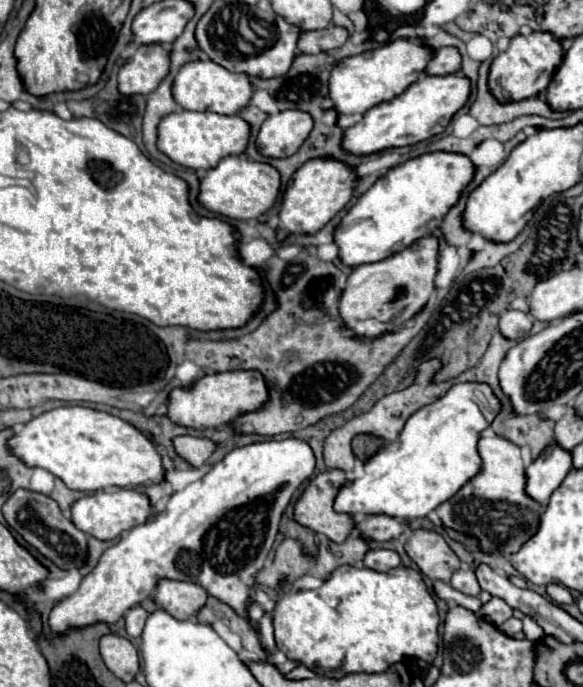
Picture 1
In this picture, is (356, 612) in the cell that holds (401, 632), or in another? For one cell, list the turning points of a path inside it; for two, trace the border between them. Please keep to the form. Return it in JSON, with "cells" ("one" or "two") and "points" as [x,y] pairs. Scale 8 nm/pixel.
{"cells":"one","points":[[375,621]]}

